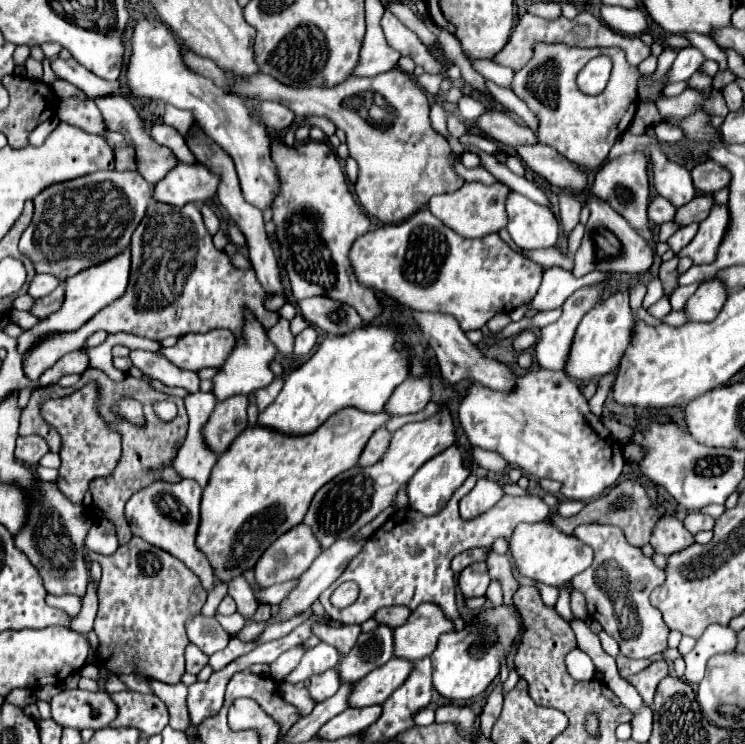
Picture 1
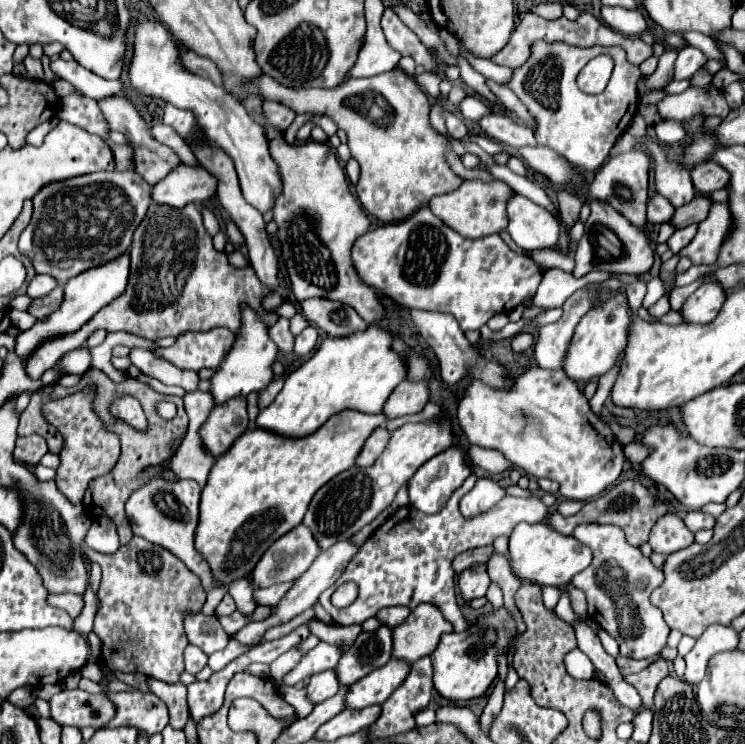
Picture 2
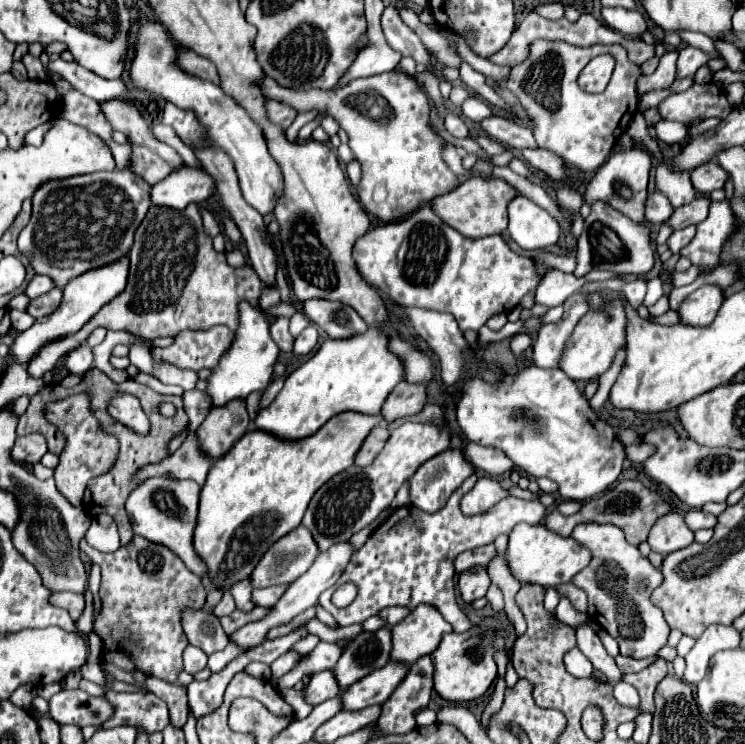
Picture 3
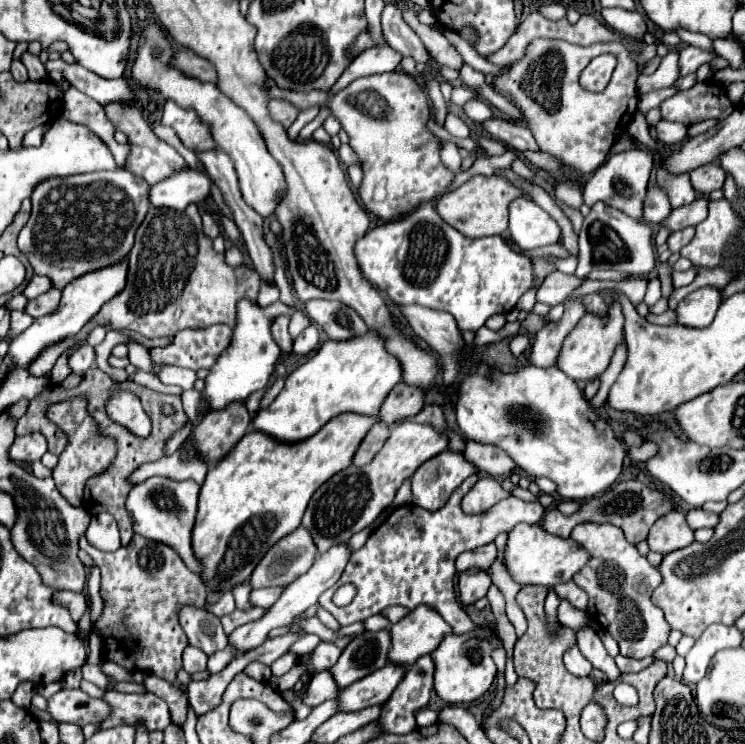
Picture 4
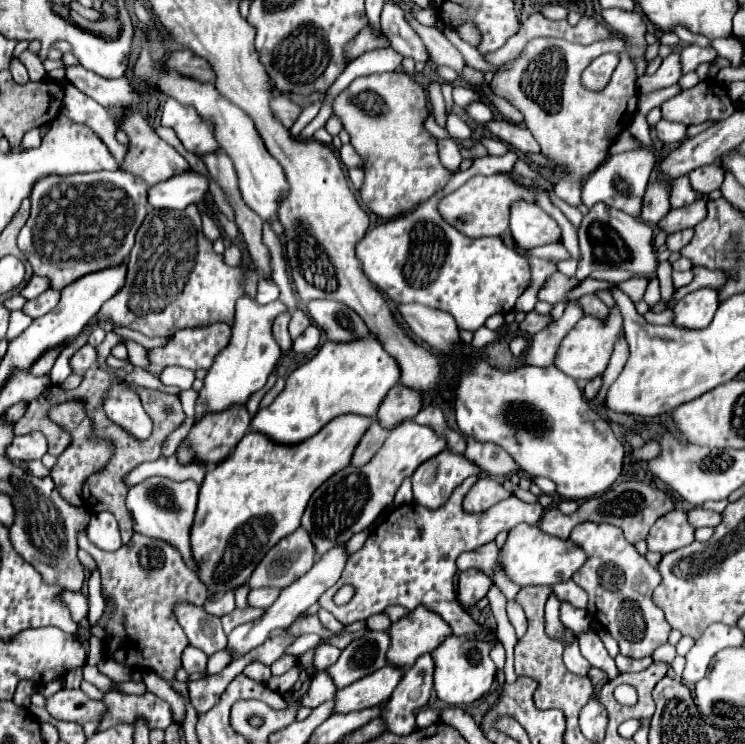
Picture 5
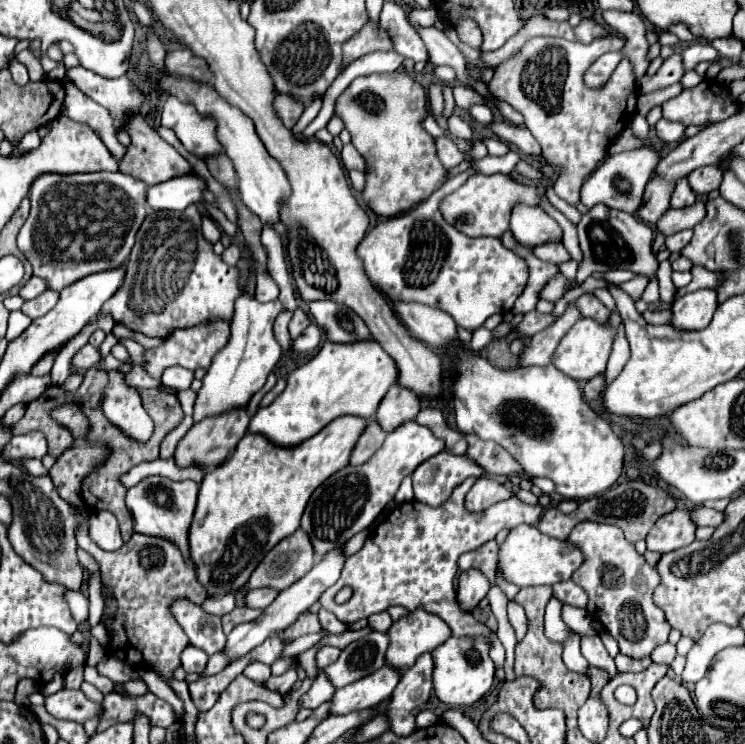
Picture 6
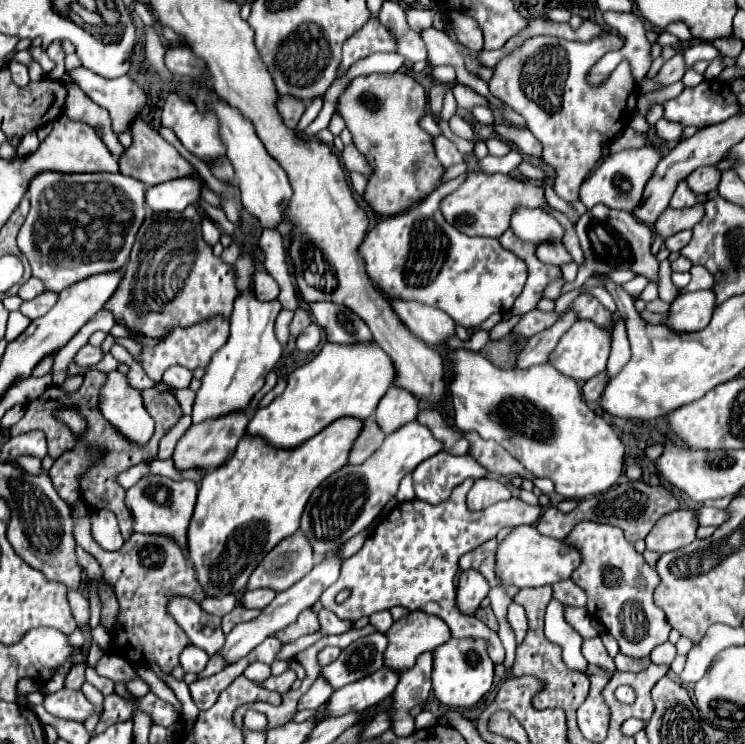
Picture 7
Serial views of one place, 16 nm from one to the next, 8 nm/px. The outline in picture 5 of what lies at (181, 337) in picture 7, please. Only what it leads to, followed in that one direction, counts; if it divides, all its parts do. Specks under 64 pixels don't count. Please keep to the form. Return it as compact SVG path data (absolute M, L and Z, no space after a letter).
M216 322L212 326L200 326L200 328L184 328L184 330L176 330L172 334L172 338L168 338L168 342L160 348L152 348L148 350L148 372L152 376L160 376L160 372L166 366L182 366L182 368L190 368L190 370L198 370L198 368L210 368L214 362L214 356L230 342L230 326L224 322Z

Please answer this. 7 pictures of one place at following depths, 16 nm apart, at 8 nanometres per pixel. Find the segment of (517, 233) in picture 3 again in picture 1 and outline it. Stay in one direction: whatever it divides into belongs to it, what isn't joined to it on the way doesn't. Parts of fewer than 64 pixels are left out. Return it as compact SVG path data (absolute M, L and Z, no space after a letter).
M510 192L506 200L508 210L508 232L516 244L526 244L528 248L542 248L542 244L556 244L560 226L556 216L530 198Z

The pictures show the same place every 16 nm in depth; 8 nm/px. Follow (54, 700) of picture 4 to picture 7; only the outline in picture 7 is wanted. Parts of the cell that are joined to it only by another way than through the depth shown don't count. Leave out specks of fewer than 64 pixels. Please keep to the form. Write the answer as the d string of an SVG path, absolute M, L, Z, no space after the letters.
M68 688L48 694L44 698L44 708L52 716L76 722L84 722L94 710L94 706L86 700L86 696L80 690L68 690Z

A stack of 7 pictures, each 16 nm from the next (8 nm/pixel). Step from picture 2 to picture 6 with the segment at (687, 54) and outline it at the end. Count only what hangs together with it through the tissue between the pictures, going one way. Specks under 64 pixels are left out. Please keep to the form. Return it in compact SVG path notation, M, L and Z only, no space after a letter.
M692 44L692 46L684 48L682 58L684 58L684 68L694 70L694 66L698 62L704 62L704 60L712 62L714 58L718 58L718 52L712 44Z

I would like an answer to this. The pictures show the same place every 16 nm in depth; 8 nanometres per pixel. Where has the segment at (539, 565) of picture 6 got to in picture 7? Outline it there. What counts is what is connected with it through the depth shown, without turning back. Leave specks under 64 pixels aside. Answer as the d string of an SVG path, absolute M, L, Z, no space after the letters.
M518 526L510 536L506 536L496 548L496 576L502 584L510 584L516 588L538 588L546 584L556 584L560 580L570 578L570 574L578 568L580 554L576 548L542 536L534 526Z

